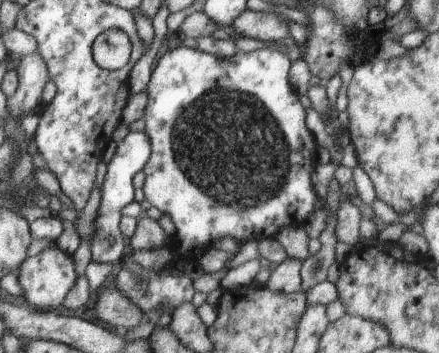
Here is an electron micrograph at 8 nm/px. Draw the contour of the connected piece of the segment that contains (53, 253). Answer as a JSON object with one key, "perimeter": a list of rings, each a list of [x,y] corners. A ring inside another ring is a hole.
{"perimeter":[[[58,247],[43,249],[35,256],[25,258],[18,269],[17,281],[23,290],[22,296],[35,312],[43,313],[49,308],[52,311],[63,309],[63,302],[71,292],[71,285],[75,280],[75,260],[72,255]]]}

